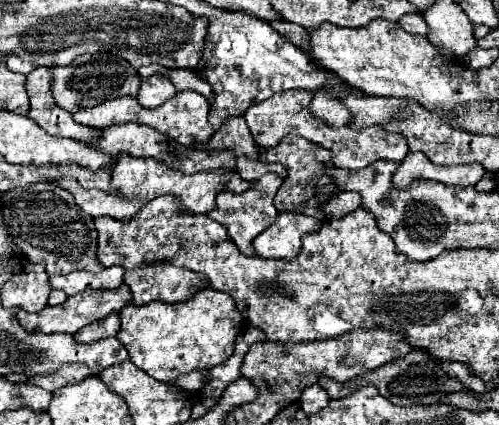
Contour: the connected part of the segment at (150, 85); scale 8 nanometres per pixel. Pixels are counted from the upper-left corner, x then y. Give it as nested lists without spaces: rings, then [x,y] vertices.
[[[153,76],[153,78],[147,78],[141,82],[137,102],[145,108],[157,108],[157,106],[165,104],[167,100],[171,100],[175,94],[177,94],[177,90],[171,84],[171,80],[165,80],[163,76]]]

